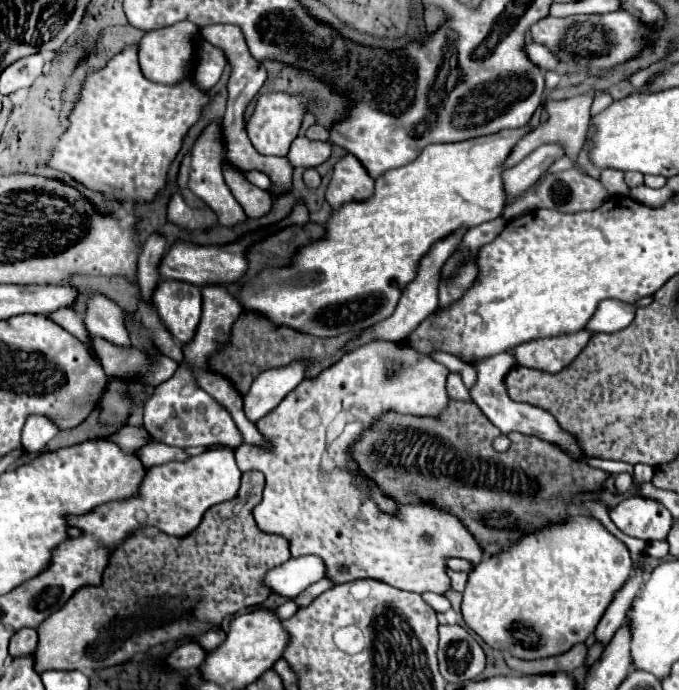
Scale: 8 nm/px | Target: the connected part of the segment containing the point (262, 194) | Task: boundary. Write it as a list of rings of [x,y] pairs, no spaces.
[[[222,163],[222,173],[224,173],[224,179],[226,179],[226,185],[230,187],[232,195],[236,197],[236,201],[244,207],[246,215],[250,217],[260,217],[264,213],[270,211],[270,195],[268,191],[262,191],[258,189],[256,185],[252,185],[244,171],[240,171],[238,167],[234,167],[232,163]]]

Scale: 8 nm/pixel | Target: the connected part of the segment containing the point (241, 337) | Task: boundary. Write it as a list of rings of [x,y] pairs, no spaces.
[[[244,311],[240,315],[240,319],[232,327],[232,339],[230,339],[230,343],[212,357],[212,369],[216,373],[220,373],[220,375],[226,375],[230,381],[234,381],[236,389],[240,393],[246,393],[250,389],[252,381],[262,371],[274,369],[274,367],[284,367],[284,365],[292,363],[294,359],[308,359],[308,361],[312,361],[306,377],[314,377],[322,369],[334,365],[344,355],[342,353],[342,345],[348,339],[352,339],[354,335],[356,333],[344,333],[342,337],[318,339],[318,337],[310,337],[310,335],[298,333],[294,329],[270,325],[270,321],[266,321],[266,317],[262,317],[260,313],[248,313],[248,311]]]

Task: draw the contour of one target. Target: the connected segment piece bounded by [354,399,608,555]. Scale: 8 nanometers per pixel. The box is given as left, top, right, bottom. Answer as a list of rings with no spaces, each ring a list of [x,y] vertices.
[[[450,399],[446,413],[436,419],[386,413],[382,421],[378,421],[378,425],[374,425],[374,429],[370,429],[358,445],[354,445],[354,459],[362,473],[370,473],[370,477],[386,481],[386,489],[390,489],[398,501],[418,501],[418,497],[426,497],[426,501],[438,501],[438,505],[450,509],[450,513],[458,515],[462,523],[470,527],[470,533],[474,533],[482,551],[486,555],[494,555],[522,533],[540,529],[550,521],[564,519],[568,515],[566,503],[570,495],[596,491],[608,477],[606,471],[578,463],[558,445],[522,433],[508,433],[508,439],[512,441],[510,451],[496,453],[492,441],[500,435],[500,429],[494,427],[474,403]]]

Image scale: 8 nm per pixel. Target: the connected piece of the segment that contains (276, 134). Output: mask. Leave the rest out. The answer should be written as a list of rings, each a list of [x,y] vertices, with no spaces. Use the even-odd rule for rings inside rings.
[[[264,93],[256,103],[254,115],[246,123],[248,137],[254,145],[254,149],[262,155],[280,155],[280,157],[284,157],[288,153],[288,145],[298,135],[302,117],[304,117],[304,99],[290,97],[286,93]]]

